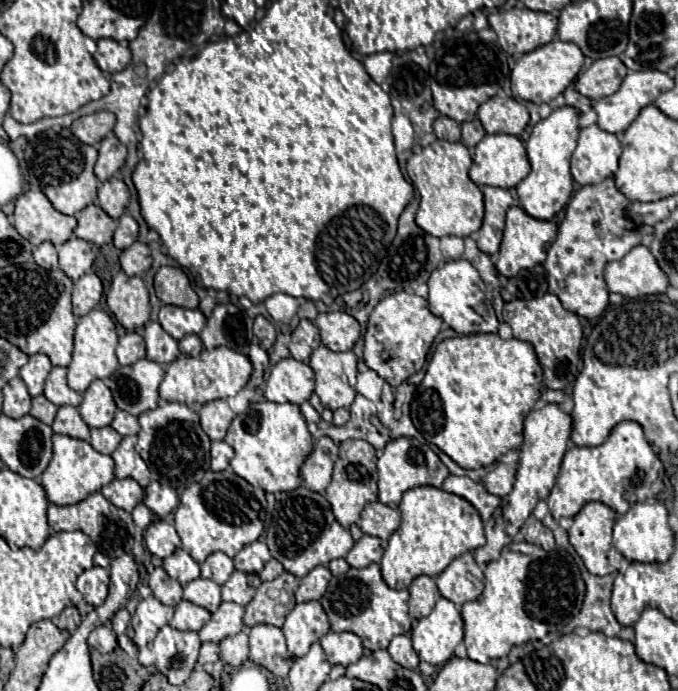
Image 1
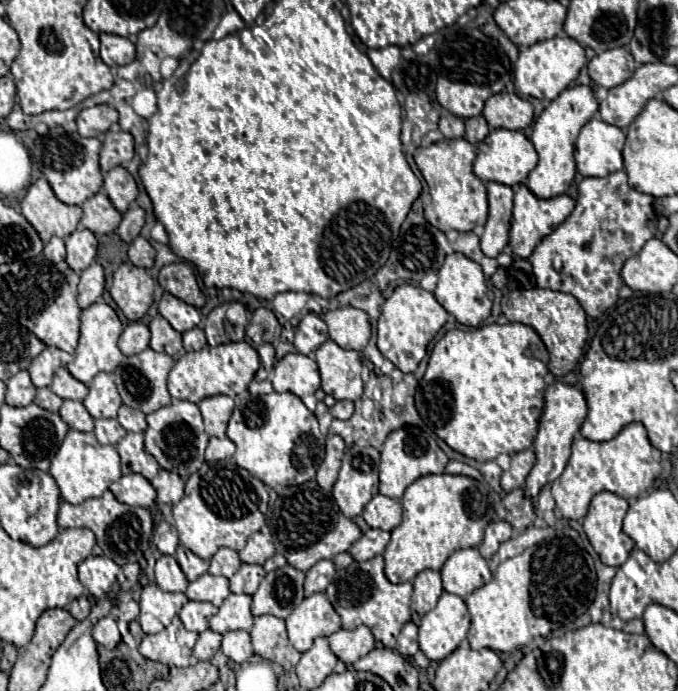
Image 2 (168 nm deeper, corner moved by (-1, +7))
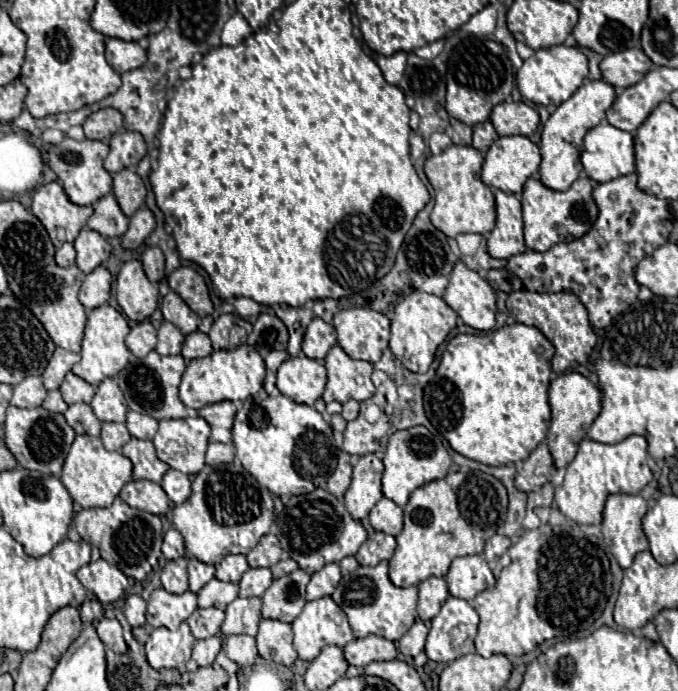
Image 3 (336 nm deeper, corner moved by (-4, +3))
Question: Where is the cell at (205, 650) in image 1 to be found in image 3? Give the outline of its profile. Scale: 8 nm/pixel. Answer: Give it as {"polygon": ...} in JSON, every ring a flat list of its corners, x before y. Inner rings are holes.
{"polygon":[[220,635,196,641,196,645,192,647,192,659,198,663,198,667,208,667,208,665,214,663,216,655,220,653,220,649,222,649]]}

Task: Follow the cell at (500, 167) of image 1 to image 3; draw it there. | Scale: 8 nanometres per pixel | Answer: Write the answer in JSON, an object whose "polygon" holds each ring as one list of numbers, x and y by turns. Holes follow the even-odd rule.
{"polygon":[[500,137,486,153,482,183,506,193,520,195,528,177,540,167,540,149,528,137]]}

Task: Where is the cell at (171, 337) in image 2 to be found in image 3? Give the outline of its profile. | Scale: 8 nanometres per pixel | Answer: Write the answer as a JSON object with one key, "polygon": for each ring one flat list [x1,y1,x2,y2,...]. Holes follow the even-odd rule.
{"polygon":[[164,321,158,329,158,345,156,351,160,355,178,355,184,343,184,335,180,333,180,329,176,329,176,325]]}

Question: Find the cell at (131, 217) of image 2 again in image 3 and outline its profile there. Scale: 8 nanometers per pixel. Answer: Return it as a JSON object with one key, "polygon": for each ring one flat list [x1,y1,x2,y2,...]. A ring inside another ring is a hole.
{"polygon":[[146,205,140,207,130,217,130,227,124,233,124,237,122,237,122,245,126,249,138,249,144,243,144,239,154,231,154,227,156,227,156,221,154,221,152,211]]}

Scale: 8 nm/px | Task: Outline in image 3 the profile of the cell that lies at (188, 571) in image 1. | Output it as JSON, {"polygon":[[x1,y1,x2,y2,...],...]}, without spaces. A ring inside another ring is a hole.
{"polygon":[[188,555,188,575,190,575,190,591,198,593,210,579,214,579,214,565,202,563,194,555]]}

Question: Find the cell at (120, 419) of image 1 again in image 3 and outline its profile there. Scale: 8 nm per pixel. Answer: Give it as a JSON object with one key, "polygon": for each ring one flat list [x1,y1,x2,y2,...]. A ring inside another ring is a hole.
{"polygon":[[128,411,126,427,128,427,130,435,136,437,136,439,154,439,154,435,158,431,158,421,150,415]]}

